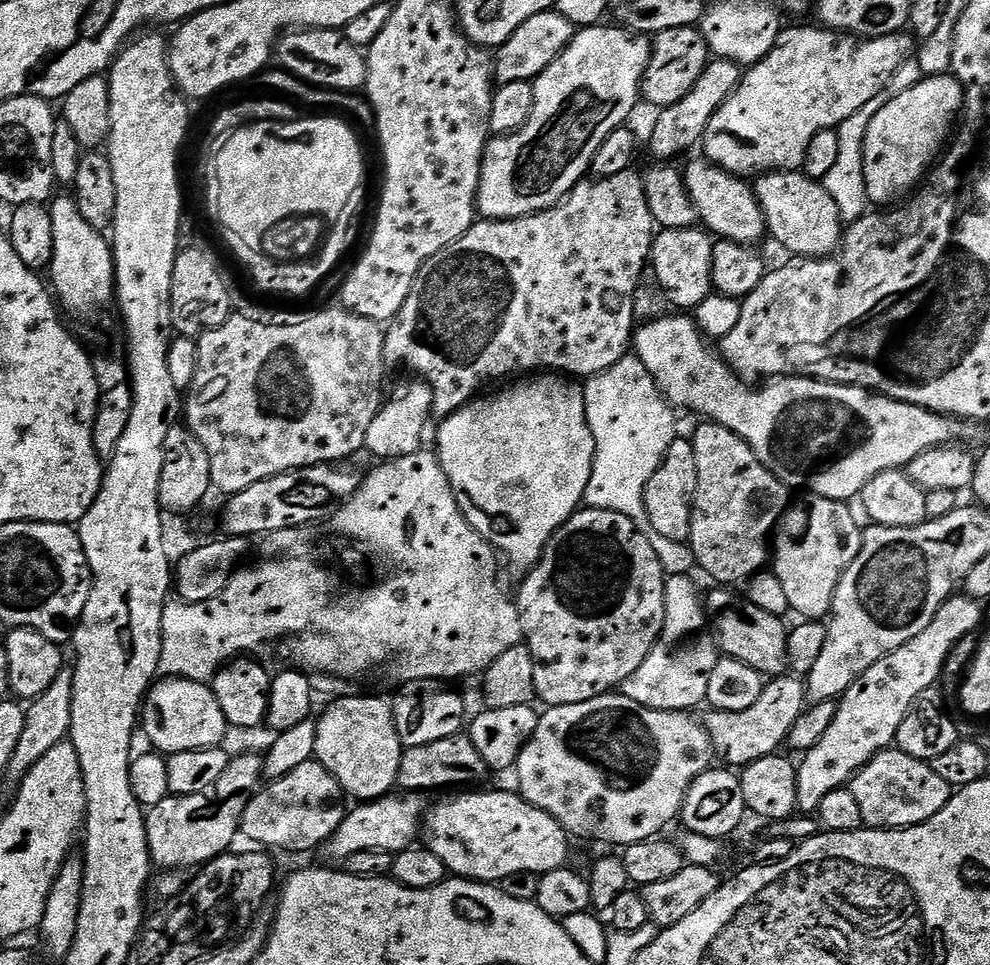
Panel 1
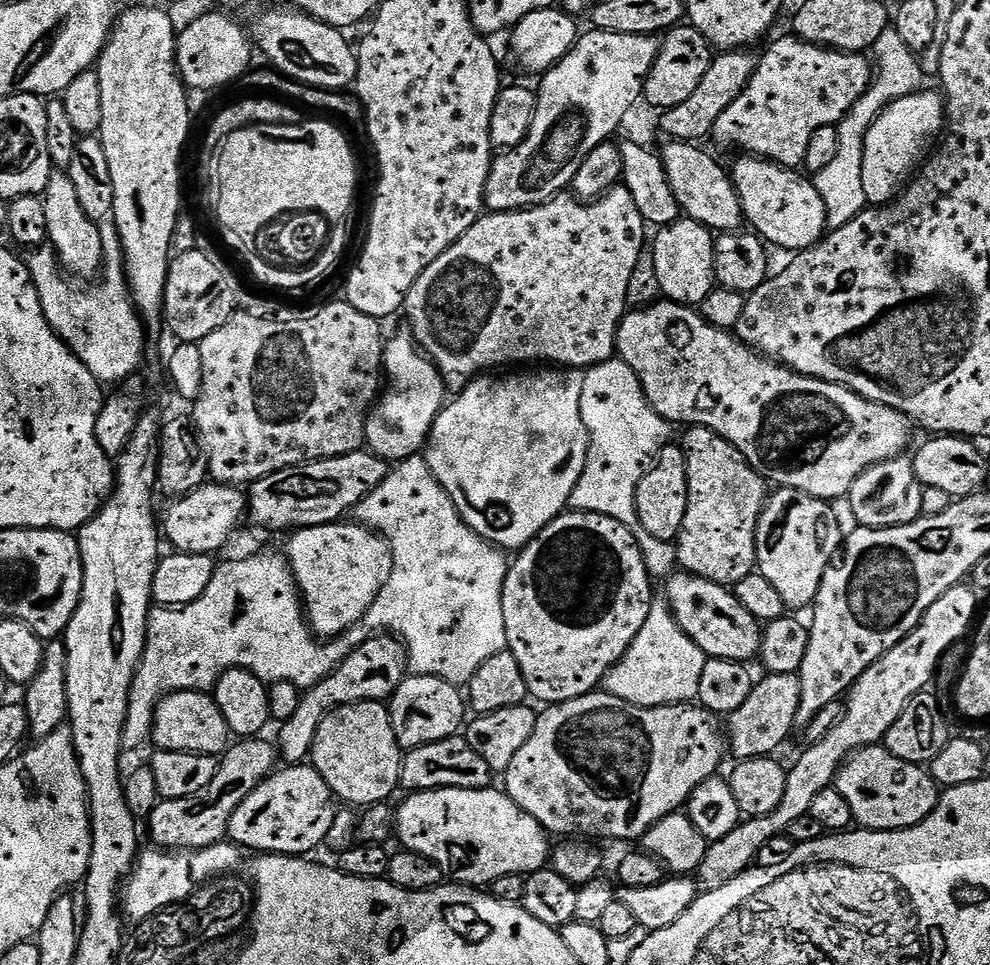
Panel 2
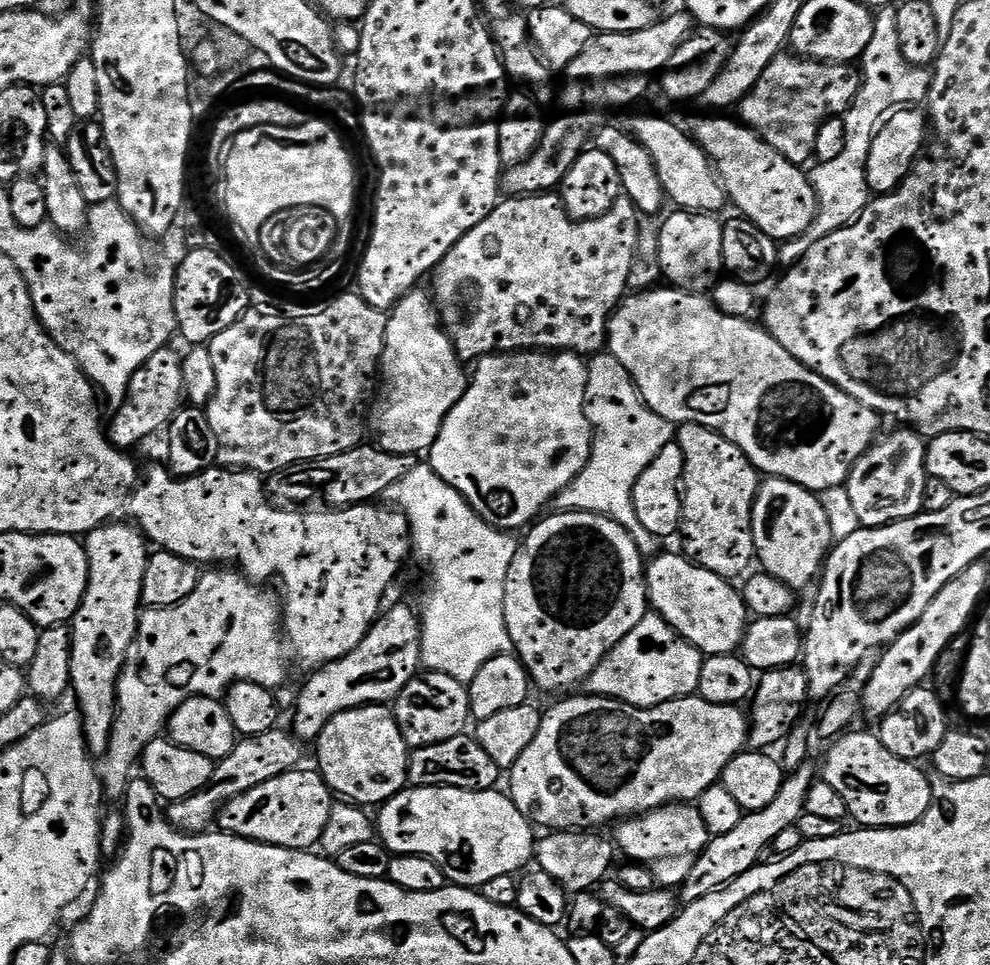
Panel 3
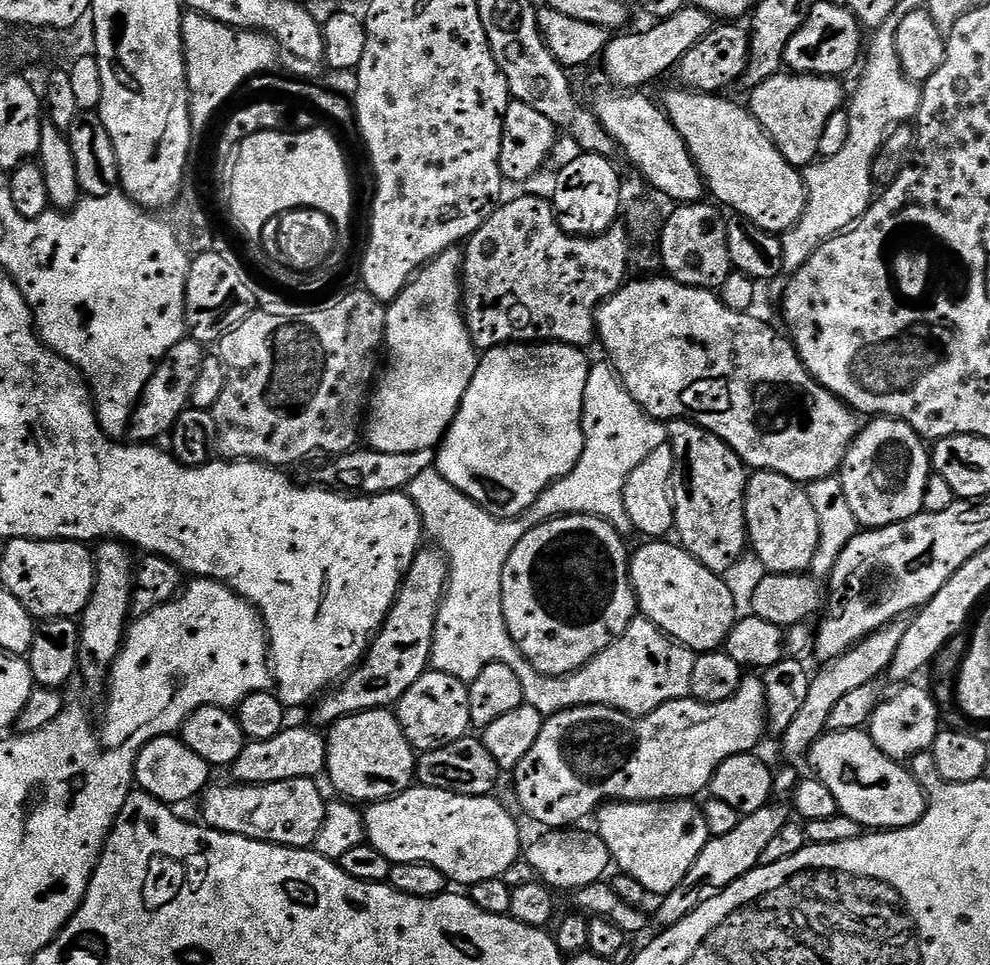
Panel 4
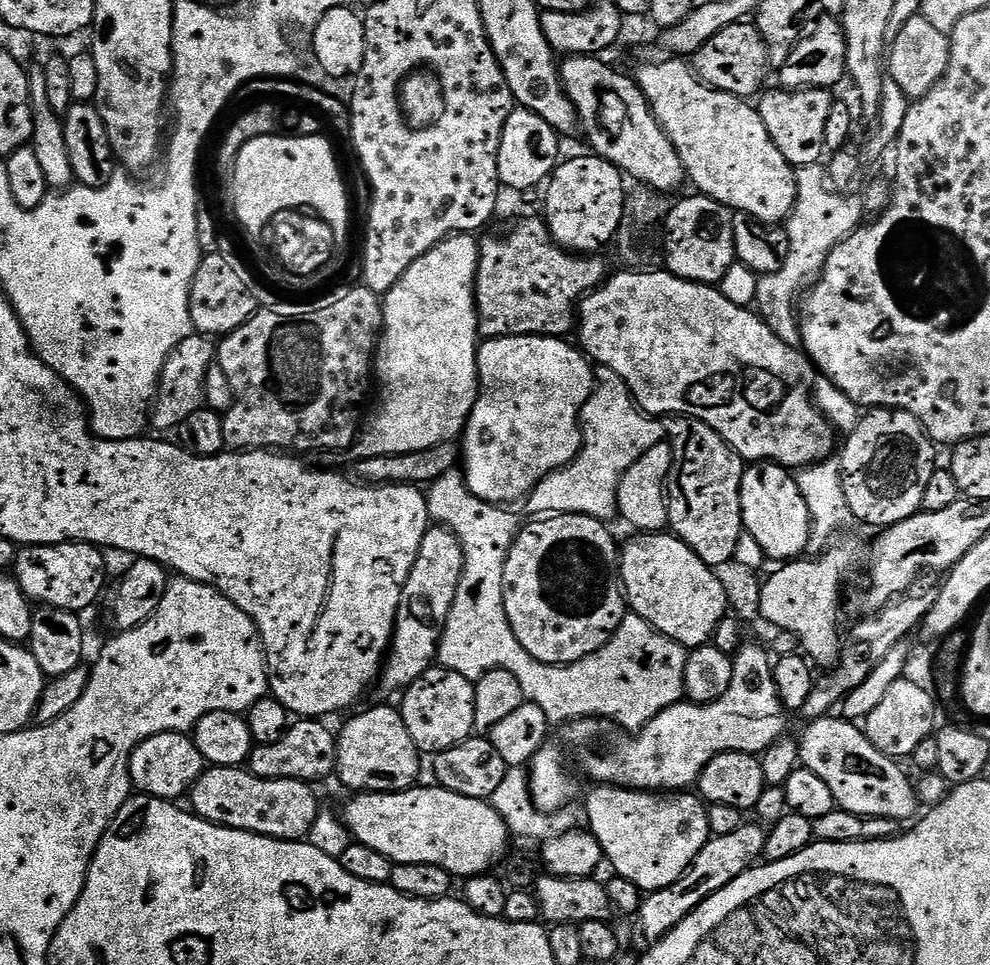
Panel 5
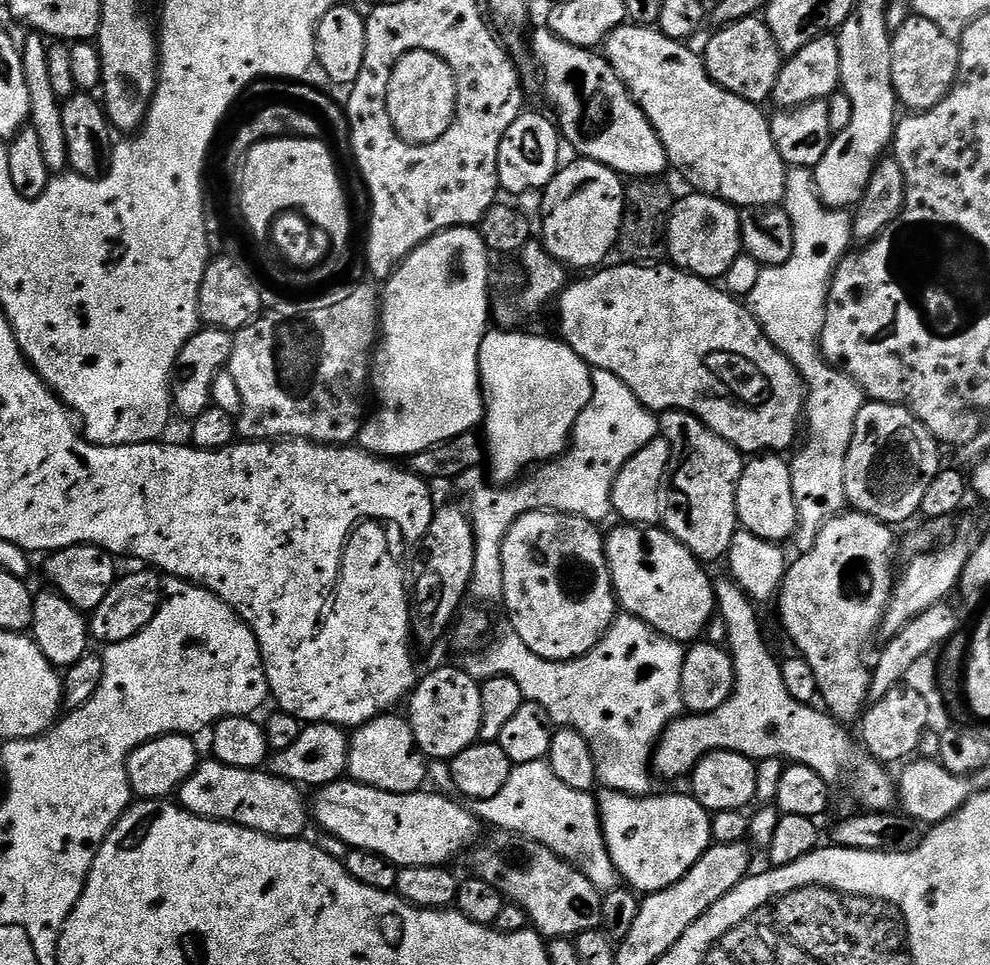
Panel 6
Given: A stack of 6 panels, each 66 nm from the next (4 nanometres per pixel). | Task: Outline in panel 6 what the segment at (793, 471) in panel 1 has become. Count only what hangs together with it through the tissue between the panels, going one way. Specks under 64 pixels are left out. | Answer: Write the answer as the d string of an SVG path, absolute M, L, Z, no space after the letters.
M617 263L617 268L601 267L593 271L585 280L569 283L558 297L560 304L560 333L559 339L568 344L593 369L601 368L614 374L626 384L639 398L641 404L651 408L657 414L670 411L690 412L697 416L710 431L717 432L726 442L739 448L744 454L760 454L767 450L772 454L780 454L792 443L795 445L796 431L802 428L802 413L806 399L806 389L801 381L800 373L792 367L792 363L774 347L764 336L764 331L756 323L751 311L739 299L733 298L719 287L713 286L700 276L692 276L688 272L681 272L675 266L656 268L660 266L645 266L643 264Z

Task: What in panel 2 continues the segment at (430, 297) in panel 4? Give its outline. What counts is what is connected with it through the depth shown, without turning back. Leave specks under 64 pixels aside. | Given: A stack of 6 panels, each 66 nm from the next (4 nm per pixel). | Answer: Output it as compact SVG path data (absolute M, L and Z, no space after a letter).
M396 336L393 340L391 337L384 349L386 387L368 413L364 442L367 451L389 462L409 460L427 445L428 435L446 403L445 377L435 363L421 352L408 336Z

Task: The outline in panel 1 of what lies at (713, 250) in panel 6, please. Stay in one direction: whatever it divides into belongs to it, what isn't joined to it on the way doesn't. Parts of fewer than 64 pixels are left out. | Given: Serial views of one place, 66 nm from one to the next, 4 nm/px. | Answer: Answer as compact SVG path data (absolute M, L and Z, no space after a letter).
M703 227L666 228L655 233L650 253L650 270L656 275L656 283L668 295L669 305L676 310L694 310L710 295L712 287L712 246L714 240Z

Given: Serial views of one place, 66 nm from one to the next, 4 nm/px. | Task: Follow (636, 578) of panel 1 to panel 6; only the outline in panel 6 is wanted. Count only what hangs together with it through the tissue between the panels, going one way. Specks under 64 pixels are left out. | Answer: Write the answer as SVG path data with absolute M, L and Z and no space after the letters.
M540 511L526 513L524 516L519 517L512 524L508 525L508 530L504 534L504 541L501 544L500 550L502 586L504 587L502 604L508 607L508 616L512 619L510 627L515 632L515 636L530 651L547 660L577 660L580 656L586 655L590 650L594 650L594 646L598 646L598 642L608 633L608 627L612 625L618 615L616 594L610 587L608 560L602 554L602 532L600 536L600 532L596 528L599 527L593 521L583 520L581 516L568 516L566 513Z

